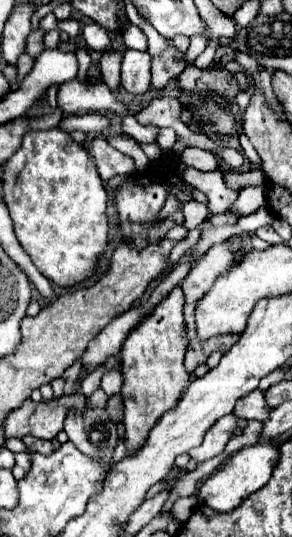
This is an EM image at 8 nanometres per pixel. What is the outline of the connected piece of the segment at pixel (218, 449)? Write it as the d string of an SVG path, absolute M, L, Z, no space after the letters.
M232 412L222 416L204 436L204 442L198 448L192 448L192 452L188 452L196 462L206 462L218 454L224 452L224 446L228 442L228 438L232 438L234 430L238 428L238 416L234 416Z

